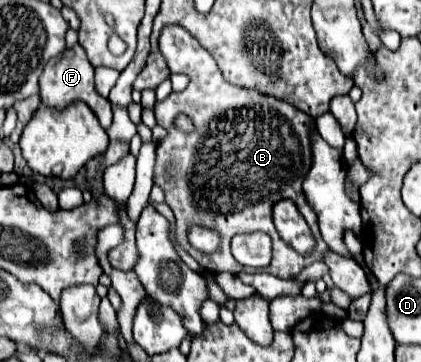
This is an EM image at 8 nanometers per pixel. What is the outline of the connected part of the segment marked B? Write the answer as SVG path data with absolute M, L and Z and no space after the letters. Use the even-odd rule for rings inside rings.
M165 26L163 34L159 38L159 48L163 56L167 58L167 66L171 72L181 72L191 78L189 86L183 92L171 92L165 100L155 102L155 118L157 124L161 124L167 130L167 136L157 144L157 160L155 160L155 172L153 172L153 184L163 188L167 206L173 210L177 218L177 240L189 252L205 270L219 274L219 272L231 272L239 274L241 270L247 270L241 266L229 250L229 242L235 234L241 232L267 232L273 240L273 258L271 264L265 268L265 272L291 280L295 278L305 266L323 260L325 252L329 250L323 242L317 226L317 216L309 208L305 196L301 194L301 182L305 174L309 172L309 160L311 160L311 144L307 134L309 116L301 110L297 110L291 104L285 104L283 100L277 100L273 96L265 96L257 90L247 90L239 86L231 86L223 80L215 60L209 52L205 52L199 42L183 28L179 26ZM179 114L185 114L191 118L193 124L205 124L205 134L209 126L209 136L205 136L203 144L197 144L201 148L201 156L197 156L197 164L193 168L177 168L177 176L173 176L173 164L169 164L169 136L173 132L179 132L175 126L175 118ZM213 116L221 116L221 120L213 120ZM193 170L193 176L189 176ZM281 198L289 198L295 202L303 218L307 220L317 246L315 252L309 256L297 254L289 244L285 244L275 226L273 226L273 204ZM233 208L233 210L223 210ZM191 226L203 226L209 230L215 230L221 236L219 250L205 254L195 250L189 240L189 228Z

